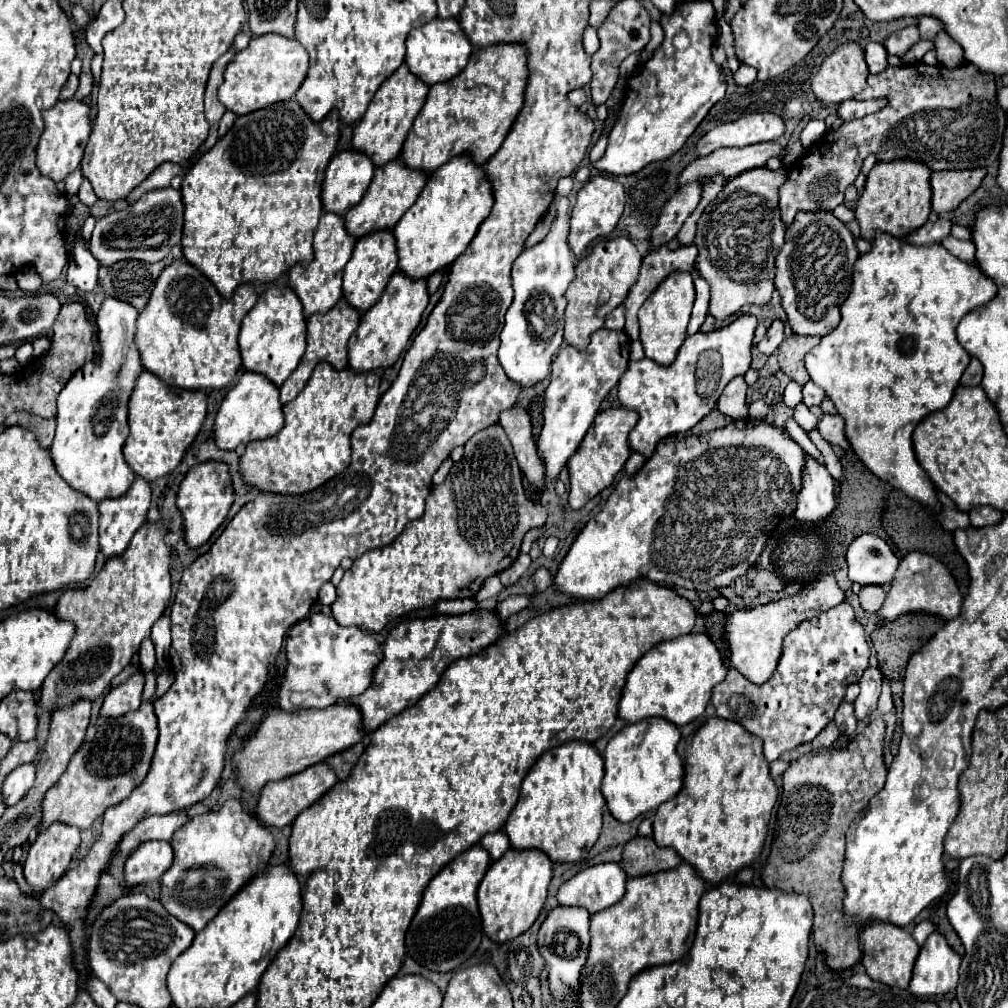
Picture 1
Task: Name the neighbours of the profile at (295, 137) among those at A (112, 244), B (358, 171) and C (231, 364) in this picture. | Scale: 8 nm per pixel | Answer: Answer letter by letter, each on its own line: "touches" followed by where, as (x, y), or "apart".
A: touches (183, 216)
B: touches (322, 182)
C: touches (212, 282)

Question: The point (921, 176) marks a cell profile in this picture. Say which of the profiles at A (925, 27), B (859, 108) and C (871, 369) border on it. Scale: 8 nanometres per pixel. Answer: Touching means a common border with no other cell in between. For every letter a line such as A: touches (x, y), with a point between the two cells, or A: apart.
A: apart
B: apart
C: touches (888, 234)

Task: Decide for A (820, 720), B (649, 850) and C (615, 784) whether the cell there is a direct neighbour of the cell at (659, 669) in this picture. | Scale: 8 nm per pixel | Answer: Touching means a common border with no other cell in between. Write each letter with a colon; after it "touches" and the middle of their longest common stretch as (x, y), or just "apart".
A: touches (717, 684)
B: apart
C: touches (654, 717)

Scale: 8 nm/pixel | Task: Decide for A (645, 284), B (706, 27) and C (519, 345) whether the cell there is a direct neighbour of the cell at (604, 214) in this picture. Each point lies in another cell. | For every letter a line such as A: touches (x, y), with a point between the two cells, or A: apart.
A: apart
B: touches (606, 175)
C: touches (567, 236)

